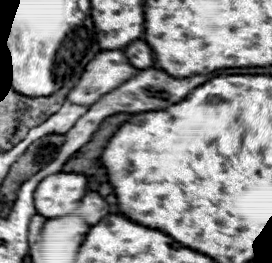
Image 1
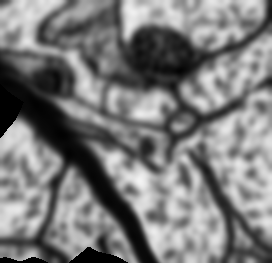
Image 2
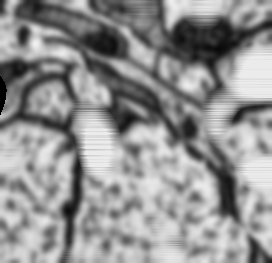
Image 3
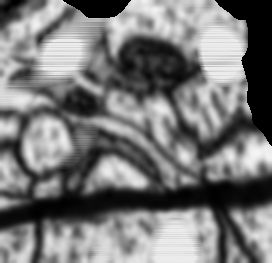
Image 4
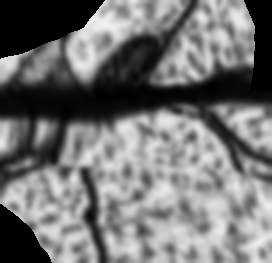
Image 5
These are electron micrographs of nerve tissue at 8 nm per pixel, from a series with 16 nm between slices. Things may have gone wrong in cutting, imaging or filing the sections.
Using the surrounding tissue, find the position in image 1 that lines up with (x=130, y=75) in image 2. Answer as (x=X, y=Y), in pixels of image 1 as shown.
(x=72, y=83)

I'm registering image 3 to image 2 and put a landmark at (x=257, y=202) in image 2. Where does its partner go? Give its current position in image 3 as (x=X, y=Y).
(x=268, y=214)

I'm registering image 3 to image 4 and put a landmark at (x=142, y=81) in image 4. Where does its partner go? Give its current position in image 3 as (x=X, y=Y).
(x=189, y=52)

